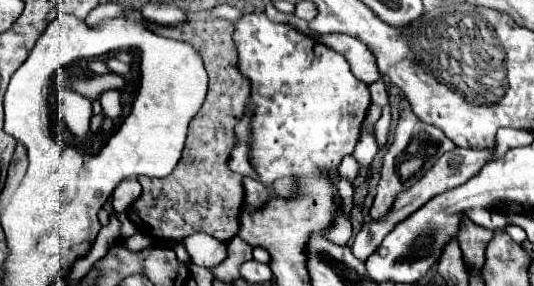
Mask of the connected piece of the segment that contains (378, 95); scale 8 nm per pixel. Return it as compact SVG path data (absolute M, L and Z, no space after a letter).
M378 80L370 86L370 92L372 92L372 102L378 104L378 106L386 106L388 104L388 98L386 98L386 88L384 88L384 82Z

